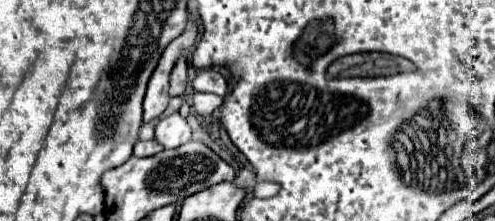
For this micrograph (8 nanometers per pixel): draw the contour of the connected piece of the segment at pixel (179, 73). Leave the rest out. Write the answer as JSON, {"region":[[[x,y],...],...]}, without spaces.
{"region":[[[181,56],[171,72],[171,88],[169,96],[181,96],[185,92],[185,80],[187,80],[187,58]]]}

